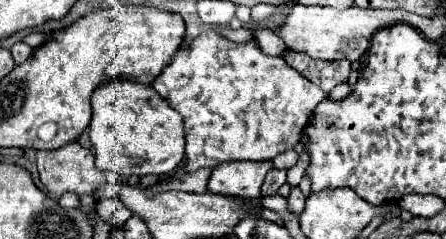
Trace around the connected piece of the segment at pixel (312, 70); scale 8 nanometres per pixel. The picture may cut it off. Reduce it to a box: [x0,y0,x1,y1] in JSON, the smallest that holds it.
[285,52,351,94]

